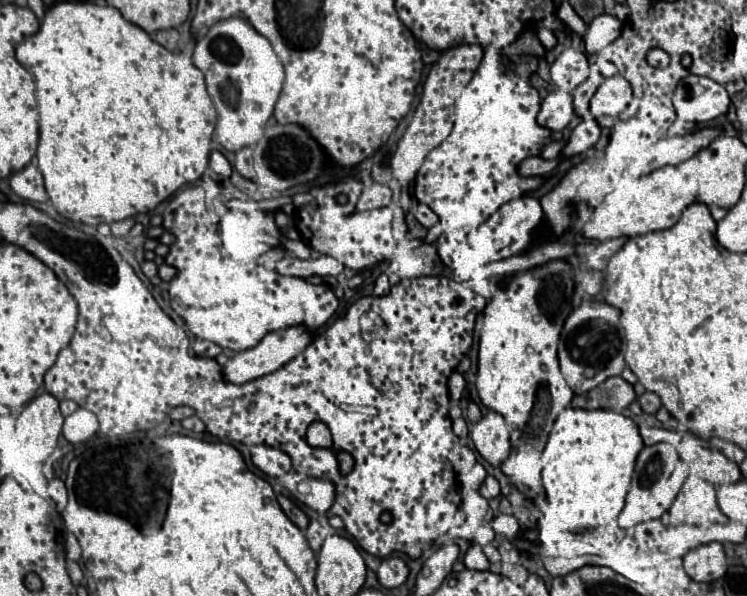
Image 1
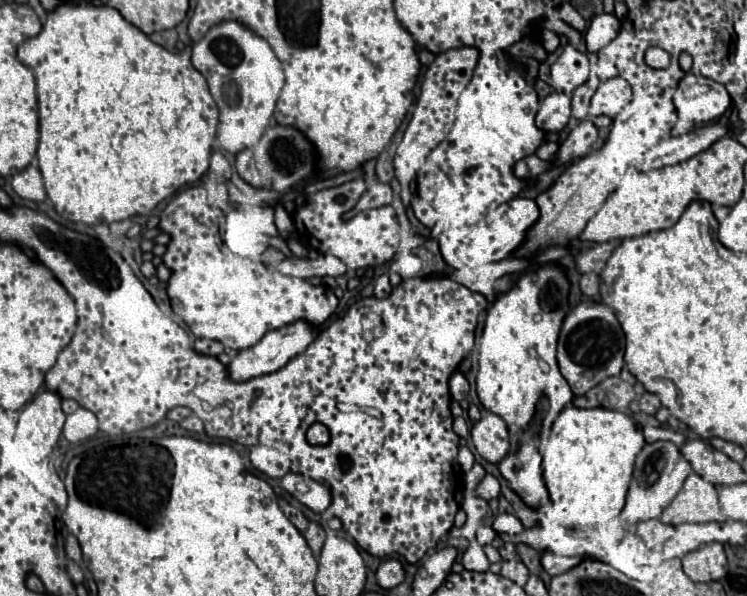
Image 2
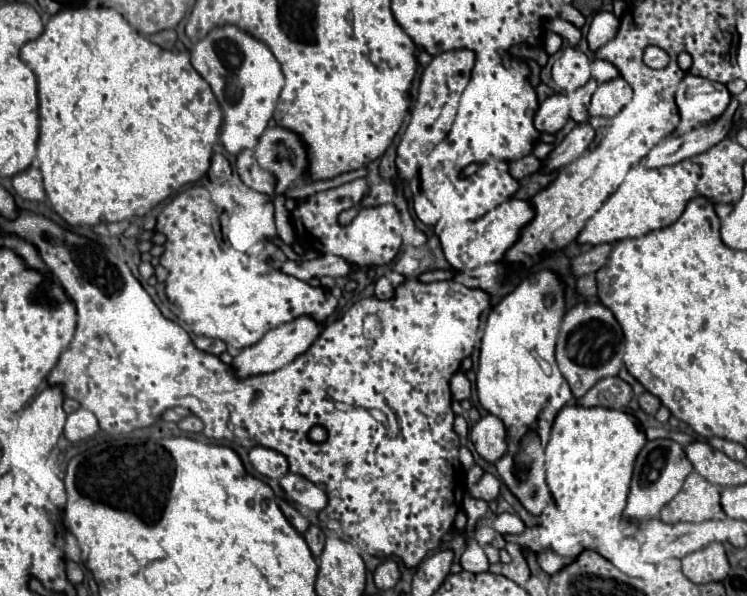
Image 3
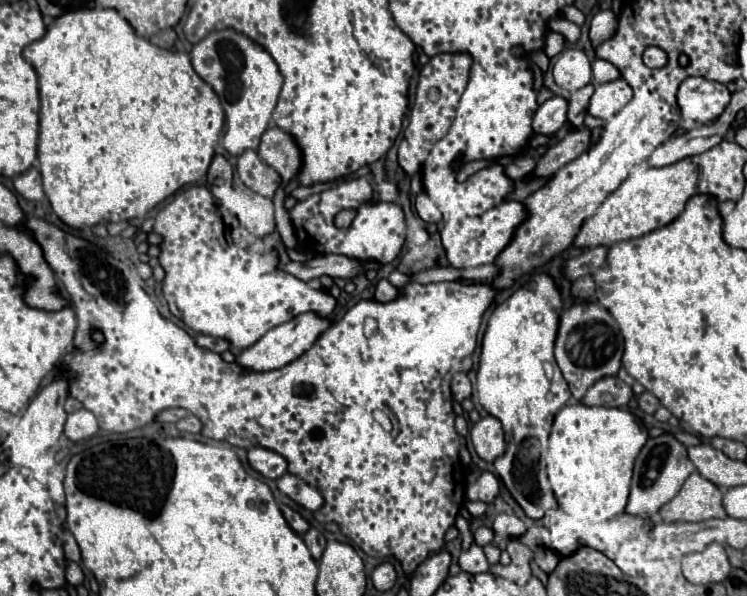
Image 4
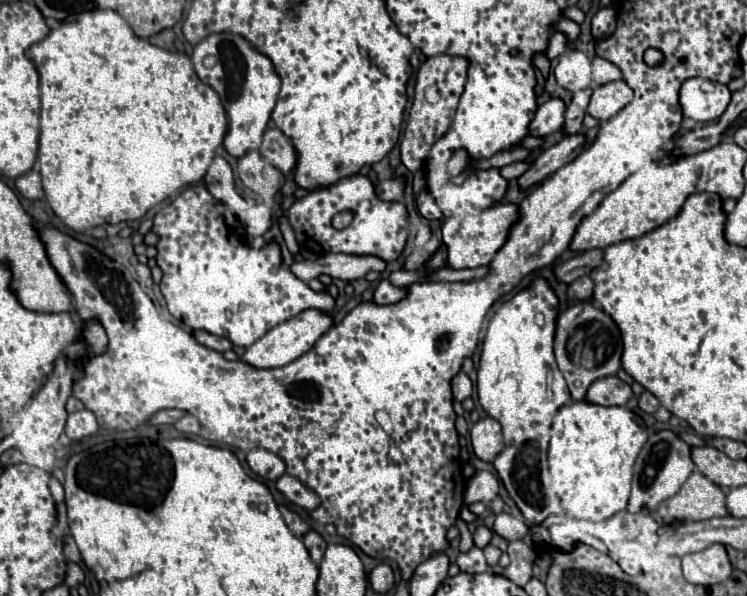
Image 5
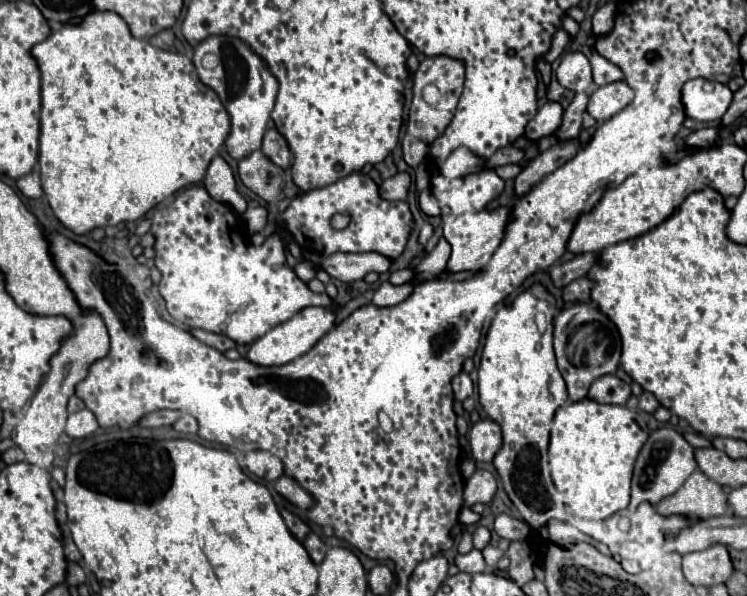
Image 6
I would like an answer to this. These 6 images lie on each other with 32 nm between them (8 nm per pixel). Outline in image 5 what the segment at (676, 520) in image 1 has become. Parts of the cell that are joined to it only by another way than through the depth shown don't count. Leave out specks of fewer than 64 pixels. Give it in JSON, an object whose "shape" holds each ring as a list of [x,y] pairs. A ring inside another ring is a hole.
{"shape":[[[692,472],[688,480],[682,484],[680,492],[666,500],[658,508],[658,516],[664,522],[690,522],[690,520],[708,520],[714,516],[726,516],[724,492],[720,486],[710,482],[700,472]]]}

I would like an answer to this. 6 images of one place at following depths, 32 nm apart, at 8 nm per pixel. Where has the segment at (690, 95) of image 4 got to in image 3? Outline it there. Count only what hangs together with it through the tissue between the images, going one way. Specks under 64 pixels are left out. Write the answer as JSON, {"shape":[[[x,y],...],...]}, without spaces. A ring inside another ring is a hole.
{"shape":[[[694,74],[684,76],[684,80],[678,84],[678,90],[674,94],[682,120],[710,122],[722,116],[722,112],[730,104],[730,94],[726,86],[720,82],[708,82],[708,86],[710,88],[704,86],[702,76],[694,76]]]}

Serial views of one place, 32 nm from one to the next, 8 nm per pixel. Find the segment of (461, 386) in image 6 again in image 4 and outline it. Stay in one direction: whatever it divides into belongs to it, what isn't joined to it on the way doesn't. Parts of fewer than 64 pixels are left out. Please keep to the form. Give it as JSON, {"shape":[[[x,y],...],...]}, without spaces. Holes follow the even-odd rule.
{"shape":[[[458,372],[454,376],[454,380],[452,380],[452,396],[454,396],[454,400],[462,402],[464,398],[470,398],[470,394],[472,394],[472,386],[470,386],[468,376],[464,372]]]}

